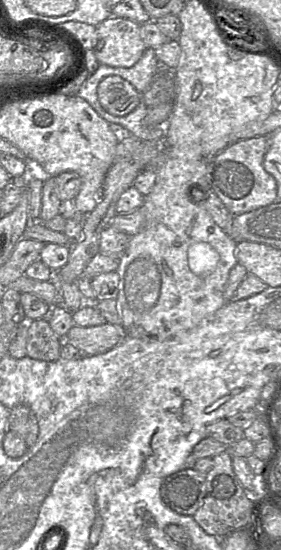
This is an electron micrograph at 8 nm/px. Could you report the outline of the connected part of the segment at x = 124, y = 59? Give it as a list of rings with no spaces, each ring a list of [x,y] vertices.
[[[110,16],[96,26],[94,54],[101,65],[130,68],[146,51],[140,25],[129,19]]]

